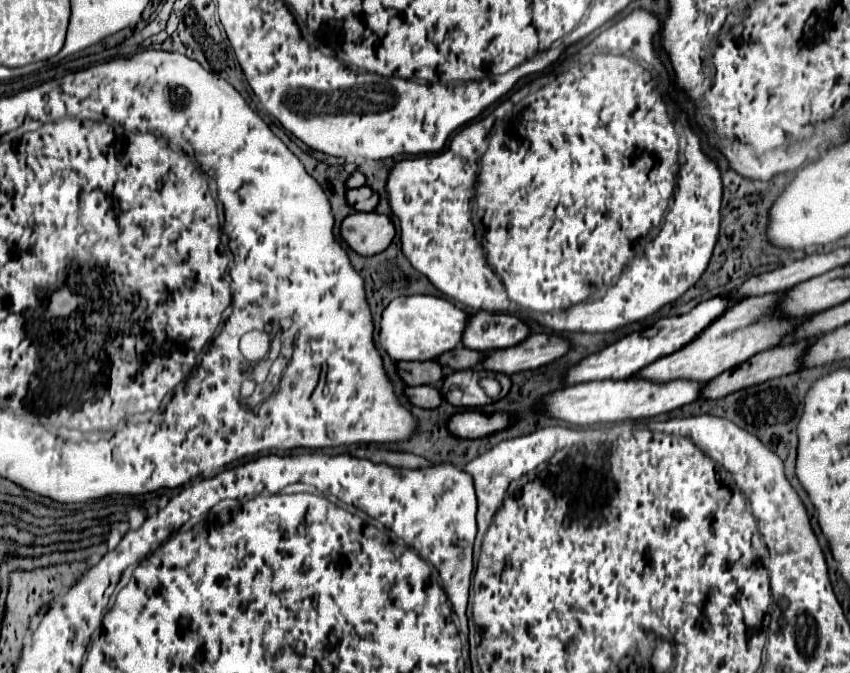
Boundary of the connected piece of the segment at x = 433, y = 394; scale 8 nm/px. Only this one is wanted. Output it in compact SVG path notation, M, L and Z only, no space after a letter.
M416 386L416 388L404 388L404 396L412 406L418 408L436 408L442 402L442 396L438 388L432 386Z

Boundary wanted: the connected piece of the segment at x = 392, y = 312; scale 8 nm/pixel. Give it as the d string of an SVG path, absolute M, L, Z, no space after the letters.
M400 296L384 308L378 340L392 360L434 360L442 352L448 352L460 344L466 320L468 314L444 298Z

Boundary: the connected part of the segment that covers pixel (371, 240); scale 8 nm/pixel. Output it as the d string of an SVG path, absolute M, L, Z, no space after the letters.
M356 212L342 220L340 236L356 254L374 256L392 242L394 224L382 214Z

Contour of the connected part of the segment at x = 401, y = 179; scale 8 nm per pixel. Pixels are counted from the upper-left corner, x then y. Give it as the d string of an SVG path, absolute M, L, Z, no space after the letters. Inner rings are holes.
M644 8L632 10L626 18L622 18L614 26L604 29L580 51L566 57L552 70L548 70L546 74L542 74L540 78L530 82L530 84L538 84L538 80L546 80L538 90L532 90L524 98L514 96L514 98L504 100L500 104L500 112L502 112L500 120L496 120L498 112L494 116L488 114L486 118L464 126L452 138L450 146L444 152L440 152L436 156L426 154L426 156L416 156L416 158L404 158L398 164L394 164L394 168L386 180L386 194L388 194L388 204L390 204L392 214L400 220L402 254L408 258L412 268L418 270L420 274L424 274L442 294L446 294L448 298L452 298L464 306L470 306L475 311L484 310L491 313L505 313L510 312L509 309L511 309L511 312L517 316L531 319L555 333L614 332L622 326L640 322L640 320L656 314L662 306L676 302L688 288L692 288L706 272L712 252L714 252L714 246L718 242L720 208L722 208L722 176L720 176L716 160L712 160L708 154L702 152L700 134L693 130L684 113L681 113L681 128L686 128L686 161L678 160L678 132L676 132L672 116L668 114L662 92L656 90L656 84L652 78L655 77L652 73L665 72L662 60L656 52L656 46L652 46L652 36L658 36L660 28L662 28L662 24L660 24L658 14L648 12ZM472 198L476 200L474 228L470 222L470 216L472 216L470 200ZM666 214L670 216L670 222L664 222ZM640 252L644 252L642 260L636 258L636 256L640 256Z

